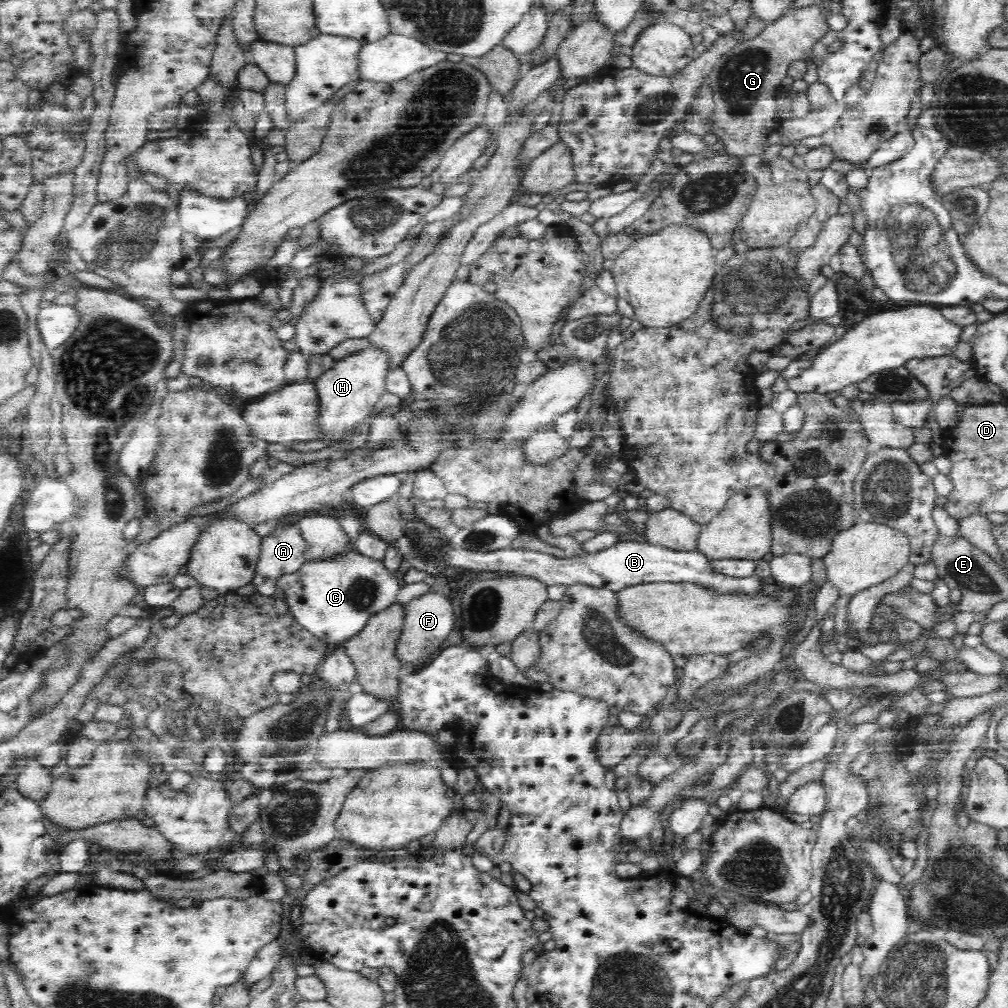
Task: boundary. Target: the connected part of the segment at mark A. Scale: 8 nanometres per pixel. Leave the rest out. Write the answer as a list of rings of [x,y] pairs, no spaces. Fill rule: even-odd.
[[[299,523],[276,524],[275,530],[261,538],[261,550],[255,569],[258,581],[276,580],[282,574],[300,569],[305,562],[306,542]]]

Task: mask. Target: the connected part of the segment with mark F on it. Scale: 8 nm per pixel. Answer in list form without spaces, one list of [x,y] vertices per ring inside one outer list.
[[[424,594],[405,604],[406,616],[398,645],[394,648],[394,657],[403,667],[403,671],[413,671],[430,662],[430,656],[438,652],[444,640],[450,636],[454,625],[452,605],[442,594]]]

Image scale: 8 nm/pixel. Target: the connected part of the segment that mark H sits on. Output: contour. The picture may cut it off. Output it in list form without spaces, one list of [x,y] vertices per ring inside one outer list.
[[[368,342],[366,346],[336,359],[315,381],[321,398],[321,425],[327,434],[338,434],[344,428],[359,427],[368,422],[377,400],[387,391],[385,382],[391,369],[387,348]]]

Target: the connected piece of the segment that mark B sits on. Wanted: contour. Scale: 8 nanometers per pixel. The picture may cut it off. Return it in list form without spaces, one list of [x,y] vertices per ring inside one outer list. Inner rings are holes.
[[[618,541],[613,546],[584,556],[574,555],[571,558],[558,558],[552,554],[542,554],[530,550],[514,550],[506,548],[491,552],[469,552],[468,550],[452,550],[443,561],[447,567],[461,567],[463,569],[479,571],[495,571],[498,574],[530,575],[542,579],[548,586],[557,585],[586,585],[596,588],[607,588],[619,591],[627,586],[646,584],[652,582],[699,582],[706,586],[715,586],[722,592],[741,590],[750,592],[760,587],[758,577],[726,577],[714,573],[709,568],[709,559],[699,551],[678,552],[659,544],[644,542]]]

